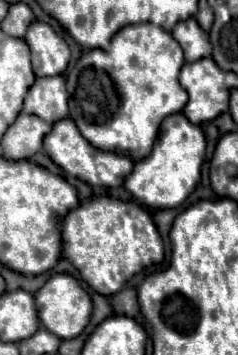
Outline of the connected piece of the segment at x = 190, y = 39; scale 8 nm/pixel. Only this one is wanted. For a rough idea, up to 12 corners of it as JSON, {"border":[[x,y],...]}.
{"border":[[196,18],[178,22],[172,36],[186,62],[210,56],[210,38]]}

